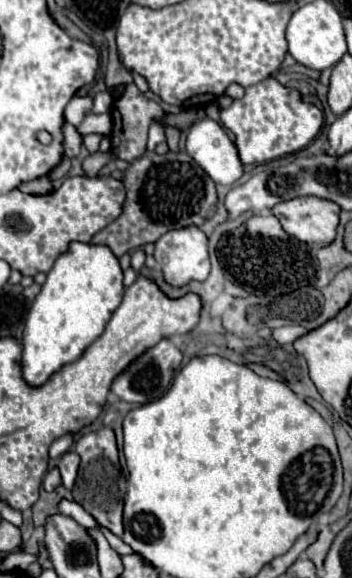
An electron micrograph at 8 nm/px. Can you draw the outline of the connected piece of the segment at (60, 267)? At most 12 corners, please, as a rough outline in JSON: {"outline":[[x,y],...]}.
{"outline":[[73,242],[47,274],[21,374],[43,386],[123,298],[107,246]]}

